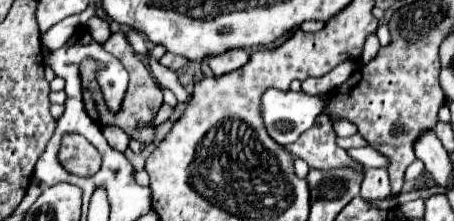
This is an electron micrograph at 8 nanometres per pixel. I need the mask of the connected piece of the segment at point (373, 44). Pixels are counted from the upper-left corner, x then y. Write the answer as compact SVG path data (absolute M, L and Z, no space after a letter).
M376 34L368 36L368 38L366 38L366 44L364 44L364 50L362 50L362 56L360 56L360 62L362 62L362 64L368 64L368 62L376 56L378 48L380 48L380 42L378 42Z

